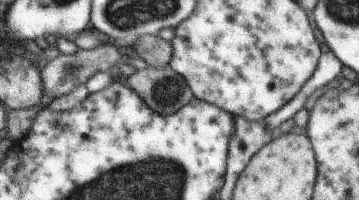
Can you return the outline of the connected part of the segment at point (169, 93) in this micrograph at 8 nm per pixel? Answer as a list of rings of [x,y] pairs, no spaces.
[[[169,65],[136,71],[127,86],[158,115],[172,115],[194,99],[186,81]]]

